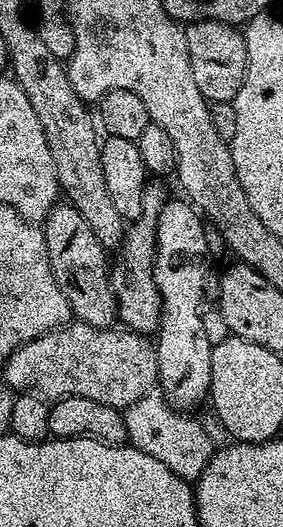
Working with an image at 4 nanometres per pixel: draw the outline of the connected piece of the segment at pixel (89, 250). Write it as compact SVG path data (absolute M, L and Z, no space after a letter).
M58 203L55 205L47 217L42 222L44 238L46 239L46 255L50 267L54 271L54 283L62 287L62 295L66 295L66 303L70 303L72 316L77 322L89 324L90 327L107 329L117 320L118 310L116 308L116 296L112 293L112 283L110 280L110 261L107 261L106 250L102 242L96 238L94 231L90 231L90 223L78 215L78 211L73 205Z

